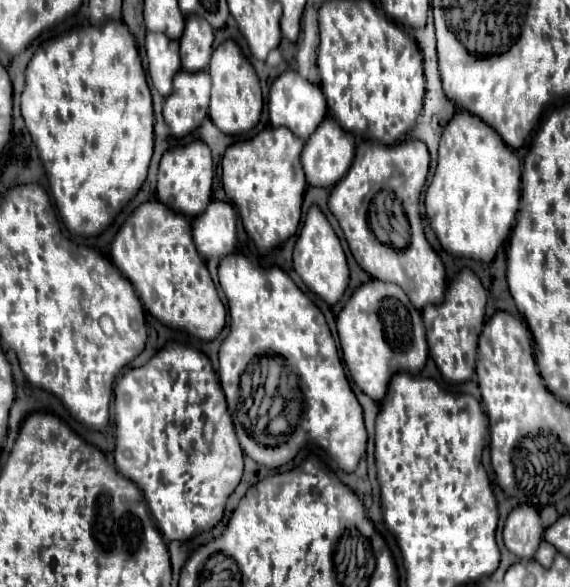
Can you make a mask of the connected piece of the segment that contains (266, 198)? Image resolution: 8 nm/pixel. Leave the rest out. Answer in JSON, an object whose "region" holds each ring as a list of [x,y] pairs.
{"region":[[[267,127],[253,139],[233,143],[223,157],[223,189],[235,203],[245,231],[261,253],[287,241],[299,225],[305,193],[303,169],[299,167],[299,147],[303,141],[287,127]]]}

